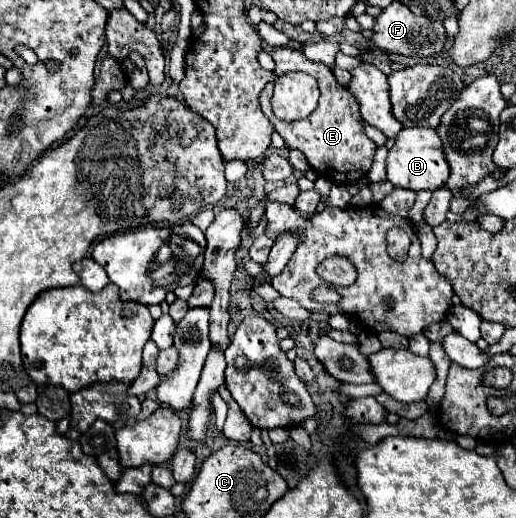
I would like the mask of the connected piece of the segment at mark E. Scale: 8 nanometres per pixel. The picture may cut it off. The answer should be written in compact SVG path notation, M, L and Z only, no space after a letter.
M278 47L270 51L272 59L276 61L276 75L284 75L288 71L304 71L308 75L312 75L318 81L318 89L320 89L320 103L318 107L300 121L288 123L288 121L280 121L270 107L270 99L272 99L272 89L274 85L266 85L262 95L260 95L260 105L264 115L270 119L270 123L274 125L274 129L284 137L288 149L300 149L310 167L314 171L318 171L320 175L328 177L330 181L336 183L354 183L362 177L366 177L366 173L370 171L372 165L372 157L376 153L376 145L374 141L370 141L364 133L364 121L358 109L358 103L354 101L354 95L350 93L350 89L346 89L344 85L340 85L332 73L332 69L328 69L322 63L314 63L308 61L302 53L302 49L290 49L290 47Z

